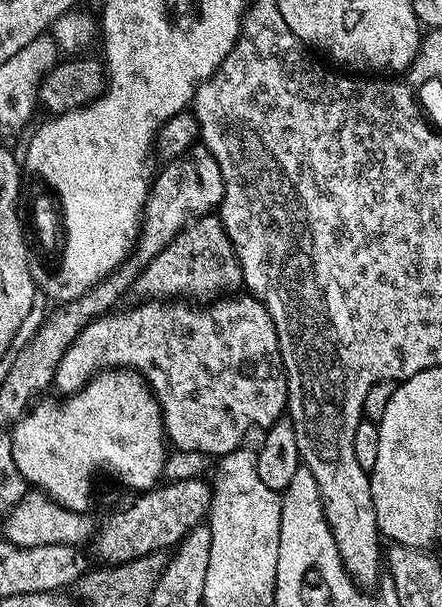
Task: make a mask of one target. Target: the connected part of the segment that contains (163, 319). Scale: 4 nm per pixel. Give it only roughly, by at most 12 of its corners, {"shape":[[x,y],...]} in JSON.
{"shape":[[264,303],[95,317],[59,395],[136,370],[169,445],[232,453],[287,409]]}

